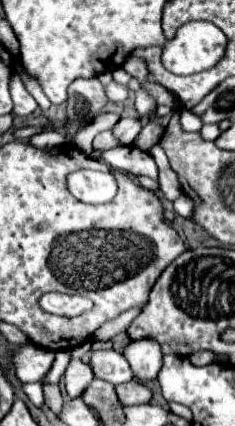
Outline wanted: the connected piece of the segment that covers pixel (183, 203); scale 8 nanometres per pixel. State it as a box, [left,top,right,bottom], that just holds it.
[174,194,192,218]

